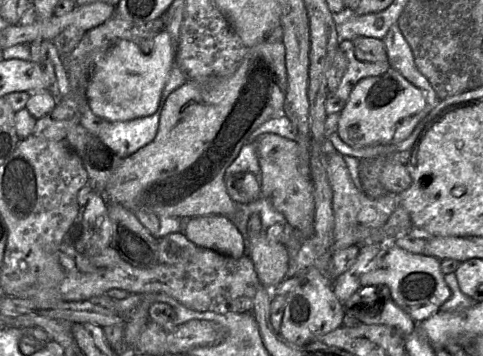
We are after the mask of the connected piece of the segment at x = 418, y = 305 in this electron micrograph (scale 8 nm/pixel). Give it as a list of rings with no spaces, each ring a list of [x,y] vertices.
[[[386,240],[374,258],[374,269],[363,274],[360,278],[361,286],[384,285],[391,293],[392,300],[405,310],[417,324],[426,320],[436,312],[450,298],[451,291],[441,271],[440,260],[423,254],[412,254],[396,246],[396,240]]]

